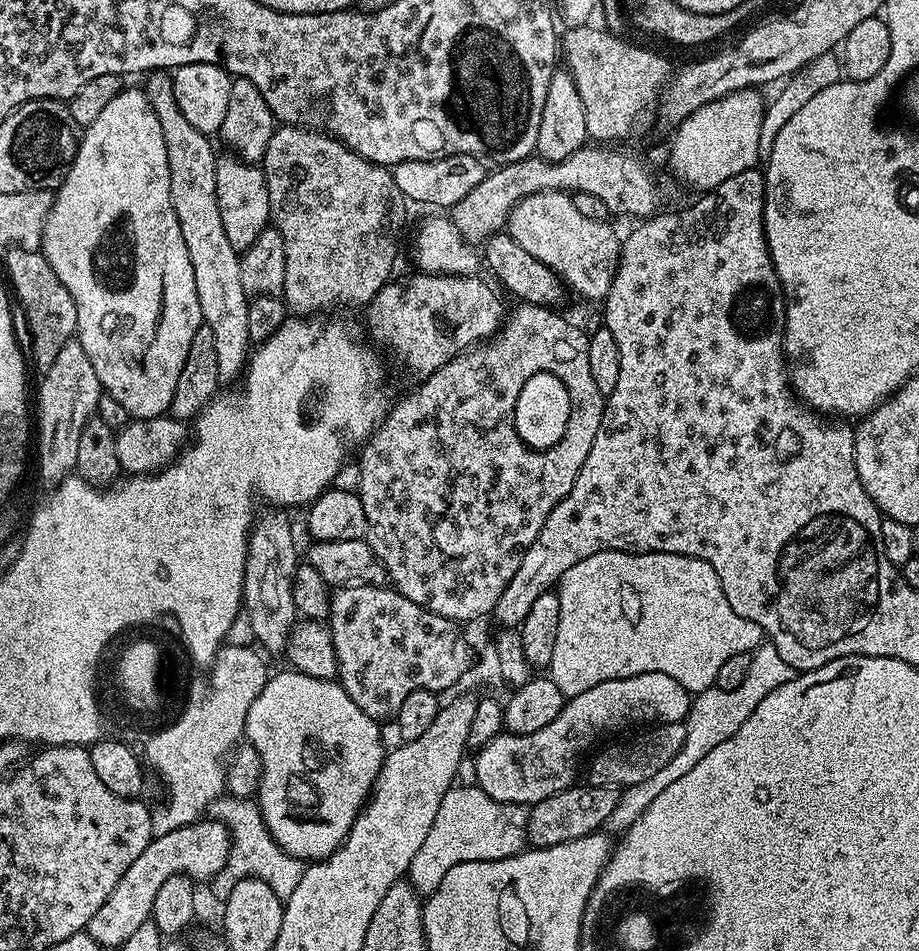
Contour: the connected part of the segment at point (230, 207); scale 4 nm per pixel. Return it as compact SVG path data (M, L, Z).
M235 154L221 155L216 162L216 193L226 238L236 252L243 253L270 224L270 194L266 190L263 167L256 162L241 160Z

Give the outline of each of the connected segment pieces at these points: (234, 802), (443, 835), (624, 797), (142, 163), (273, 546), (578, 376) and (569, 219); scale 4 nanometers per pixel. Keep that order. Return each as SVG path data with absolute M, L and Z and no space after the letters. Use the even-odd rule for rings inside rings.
M225 794L212 803L210 816L213 820L221 820L232 836L232 848L228 851L226 866L214 877L214 885L216 884L220 894L226 894L239 880L251 876L266 882L270 890L274 890L274 894L278 894L281 898L294 894L294 886L302 882L305 861L286 854L278 846L278 842L274 842L260 813L260 805L255 799L243 800Z
M454 786L442 798L438 815L414 862L408 867L407 881L421 897L427 898L446 878L446 870L462 862L486 862L517 856L528 844L528 808L522 804L503 804L490 798L478 786Z
M764 642L752 653L750 674L746 682L742 682L742 686L737 686L735 690L722 690L713 686L705 692L695 693L692 697L690 719L687 721L688 733L684 748L678 750L678 754L674 754L674 758L670 758L670 762L666 762L666 766L662 766L662 770L654 774L654 778L646 778L646 782L638 782L638 786L630 786L619 793L610 828L613 828L616 834L627 832L628 827L642 816L646 806L650 806L650 802L654 802L654 798L662 794L662 790L681 780L685 774L690 774L694 766L698 766L702 758L710 754L710 750L724 747L727 740L740 732L742 722L756 715L758 702L762 702L766 694L776 692L778 686L790 682L793 675L793 668L782 658L782 654L778 654L776 647L771 642Z
M125 87L84 129L78 146L78 154L64 175L59 188L52 197L52 209L46 218L42 251L46 262L58 274L58 282L70 290L76 307L75 339L80 341L86 358L94 366L94 372L100 379L100 387L107 395L118 398L126 406L129 417L137 420L149 420L163 416L172 407L174 386L178 386L178 374L182 374L182 365L186 363L186 354L190 350L190 341L198 334L202 318L202 306L198 306L198 286L194 286L194 266L190 266L190 253L186 251L186 242L182 238L182 226L178 226L178 214L174 214L174 202L170 198L170 162L166 162L166 138L162 138L162 126L158 123L158 114L150 106L148 95L139 87Z
M284 510L268 511L272 512L261 511L255 517L252 530L248 533L242 612L253 628L256 644L265 653L283 653L288 646L288 636L298 623L294 606L294 574L298 557L292 524L288 521L289 513Z
M523 302L515 305L517 308L505 315L500 331L491 340L478 344L474 348L469 348L461 356L455 356L446 366L442 366L430 378L419 381L415 385L409 396L404 396L400 401L391 405L390 411L380 421L375 432L363 441L359 449L360 458L358 465L360 468L360 485L358 495L362 502L362 510L366 510L366 534L370 550L382 562L382 566L388 572L388 579L391 587L402 593L410 602L422 606L439 616L445 616L457 622L464 620L476 620L479 616L488 616L494 610L498 598L502 598L502 590L514 578L514 570L518 570L518 562L522 562L522 554L538 538L538 530L542 530L542 525L546 523L546 518L550 518L550 510L570 494L570 486L574 486L574 478L578 478L578 470L582 470L582 462L586 462L586 454L590 454L590 446L594 446L594 438L598 434L598 426L602 422L604 413L605 397L602 390L598 390L594 383L594 377L590 371L589 359L586 350L588 349L589 333L583 332L576 324L571 324L564 316L559 316L556 310L543 304L525 304ZM545 372L554 374L566 386L566 394L570 394L570 422L566 422L566 434L554 446L541 448L539 450L528 448L518 438L518 430L514 426L514 406L518 402L518 394L522 394L524 380L534 374Z
M539 192L522 198L508 216L506 231L526 254L534 254L580 296L603 301L620 265L621 237L608 220L585 218L566 192Z

